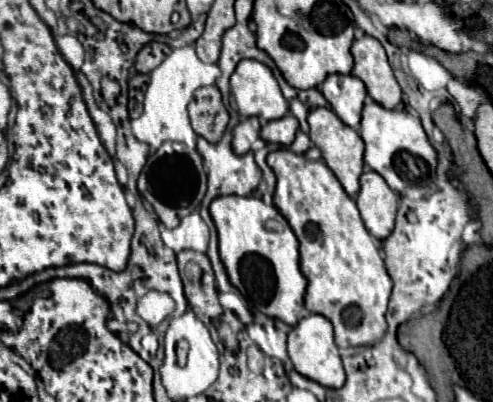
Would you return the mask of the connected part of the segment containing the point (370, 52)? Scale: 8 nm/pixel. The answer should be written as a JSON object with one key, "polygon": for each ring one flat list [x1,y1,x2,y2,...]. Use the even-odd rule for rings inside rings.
{"polygon":[[372,36,354,40,352,56,354,56,352,74,366,84,368,94,388,110,396,108,402,102,402,90,394,78,394,72,388,64,382,44]]}

